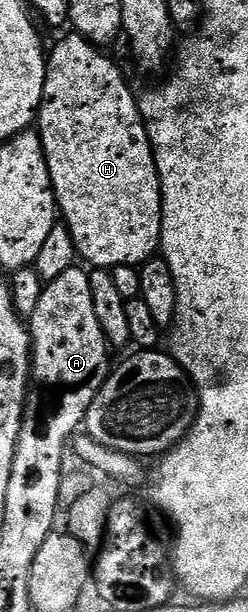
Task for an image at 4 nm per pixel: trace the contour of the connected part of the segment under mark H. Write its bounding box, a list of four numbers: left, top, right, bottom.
[35,33,161,269]

